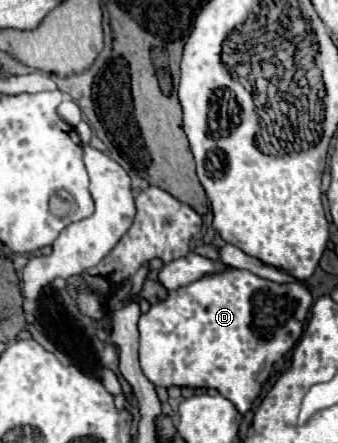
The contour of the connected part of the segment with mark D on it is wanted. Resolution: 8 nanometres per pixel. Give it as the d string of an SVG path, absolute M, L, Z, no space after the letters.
M230 268L218 276L196 280L180 290L172 290L164 302L154 304L150 312L142 314L138 322L142 372L150 382L164 388L216 388L244 414L258 398L272 364L298 342L310 306L312 296L302 284L276 284L248 270Z

